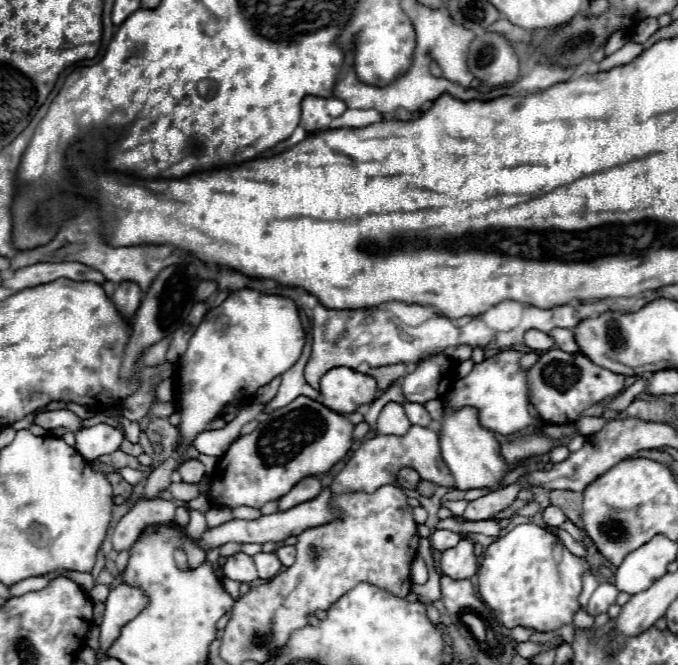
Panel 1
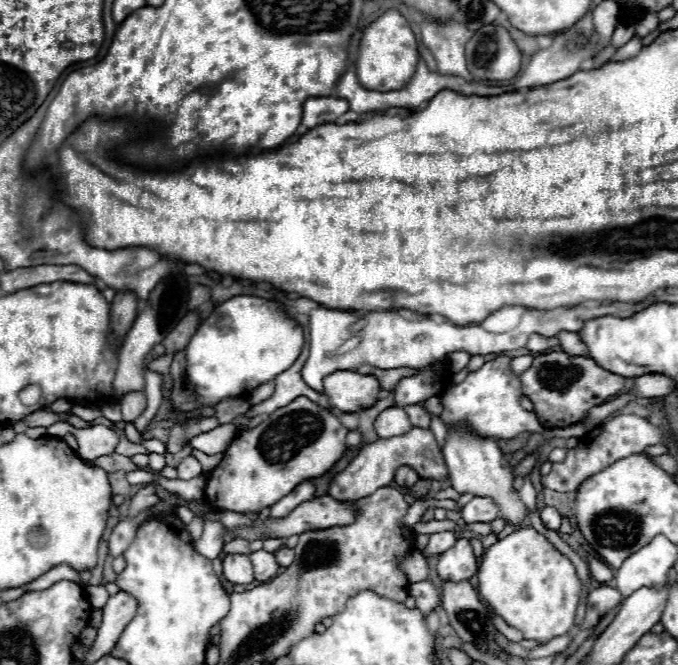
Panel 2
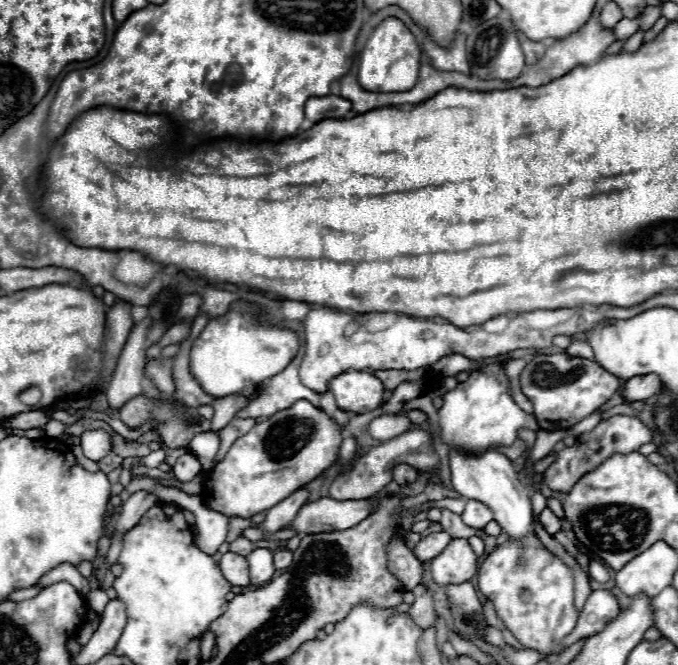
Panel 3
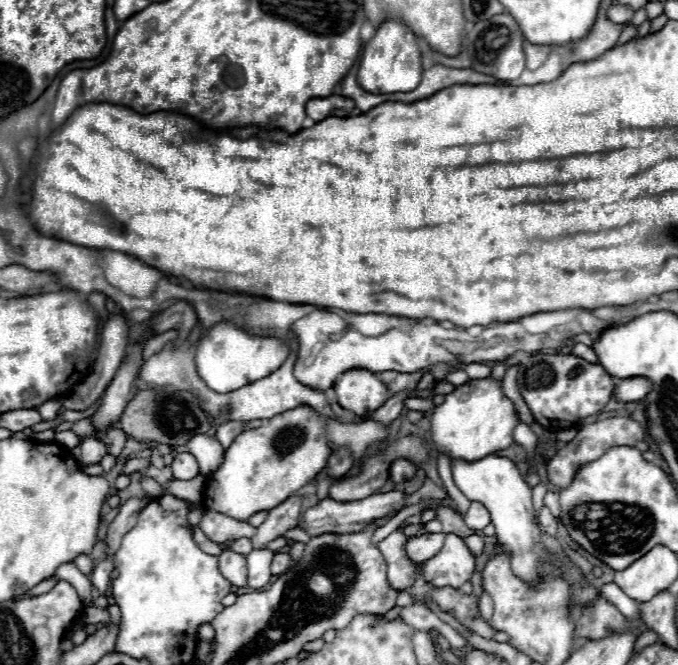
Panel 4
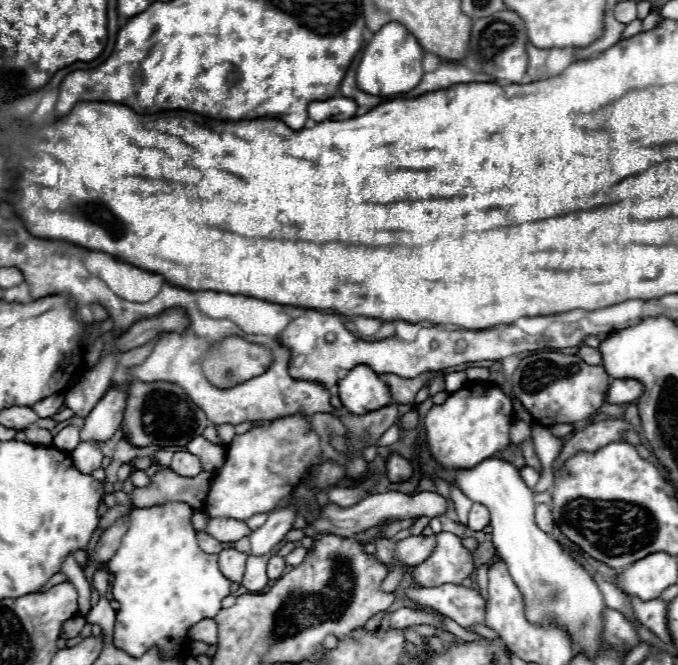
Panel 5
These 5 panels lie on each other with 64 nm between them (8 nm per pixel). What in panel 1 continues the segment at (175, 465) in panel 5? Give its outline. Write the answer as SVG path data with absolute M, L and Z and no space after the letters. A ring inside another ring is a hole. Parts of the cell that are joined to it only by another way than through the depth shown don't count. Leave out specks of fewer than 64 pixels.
M186 460L182 466L180 466L180 476L184 482L200 482L204 476L206 476L206 470L204 470L204 464L198 462L198 460Z

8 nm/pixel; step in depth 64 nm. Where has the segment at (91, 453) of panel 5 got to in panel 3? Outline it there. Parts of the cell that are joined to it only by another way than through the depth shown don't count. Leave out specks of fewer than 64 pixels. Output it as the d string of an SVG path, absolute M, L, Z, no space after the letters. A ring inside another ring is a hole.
M86 430L80 434L80 446L86 458L98 462L112 452L112 438L104 430Z

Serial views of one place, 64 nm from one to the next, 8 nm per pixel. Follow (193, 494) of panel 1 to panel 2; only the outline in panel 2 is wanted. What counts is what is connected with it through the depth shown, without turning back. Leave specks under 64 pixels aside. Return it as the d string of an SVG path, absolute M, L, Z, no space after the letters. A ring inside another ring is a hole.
M198 476L192 480L166 480L160 478L160 484L164 490L180 494L184 500L200 500L204 496L204 486L206 486L206 478Z

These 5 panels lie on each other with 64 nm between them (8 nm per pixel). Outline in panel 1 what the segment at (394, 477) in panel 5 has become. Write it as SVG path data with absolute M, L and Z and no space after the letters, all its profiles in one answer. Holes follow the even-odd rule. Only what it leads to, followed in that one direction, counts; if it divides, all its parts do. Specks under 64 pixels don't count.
M402 468L400 474L398 474L398 486L408 488L408 490L416 490L416 486L420 484L420 480L422 480L422 478L420 478L418 472L412 470L412 468Z

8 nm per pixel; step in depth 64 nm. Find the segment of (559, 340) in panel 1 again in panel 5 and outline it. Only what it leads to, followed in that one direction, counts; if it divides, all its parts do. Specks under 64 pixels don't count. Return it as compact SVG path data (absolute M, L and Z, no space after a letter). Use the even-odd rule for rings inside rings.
M578 346L578 356L586 362L586 364L592 364L592 366L598 366L602 364L602 356L596 348L590 348L590 346Z

